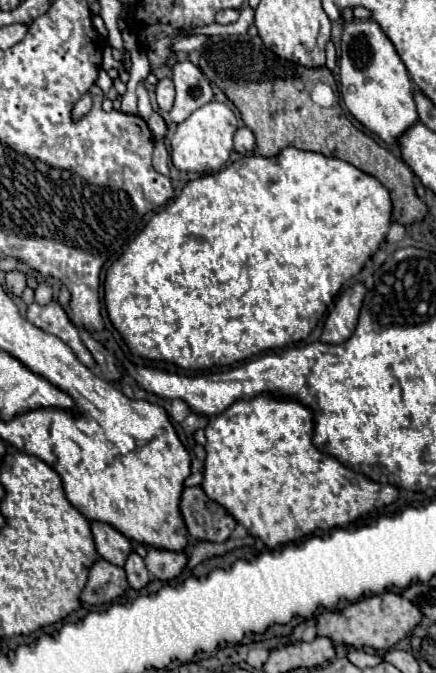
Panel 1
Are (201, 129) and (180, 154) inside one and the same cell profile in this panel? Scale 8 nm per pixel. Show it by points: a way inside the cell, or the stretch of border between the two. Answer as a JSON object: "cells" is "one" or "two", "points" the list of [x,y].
{"cells":"one","points":[[189,140]]}

